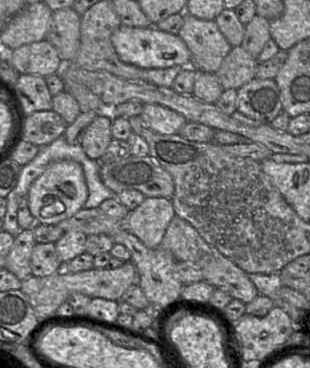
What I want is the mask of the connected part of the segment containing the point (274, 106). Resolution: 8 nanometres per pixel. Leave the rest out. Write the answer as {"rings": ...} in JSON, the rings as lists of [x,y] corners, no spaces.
{"rings":[[[254,78],[237,89],[237,110],[262,124],[270,124],[283,111],[275,79]]]}

